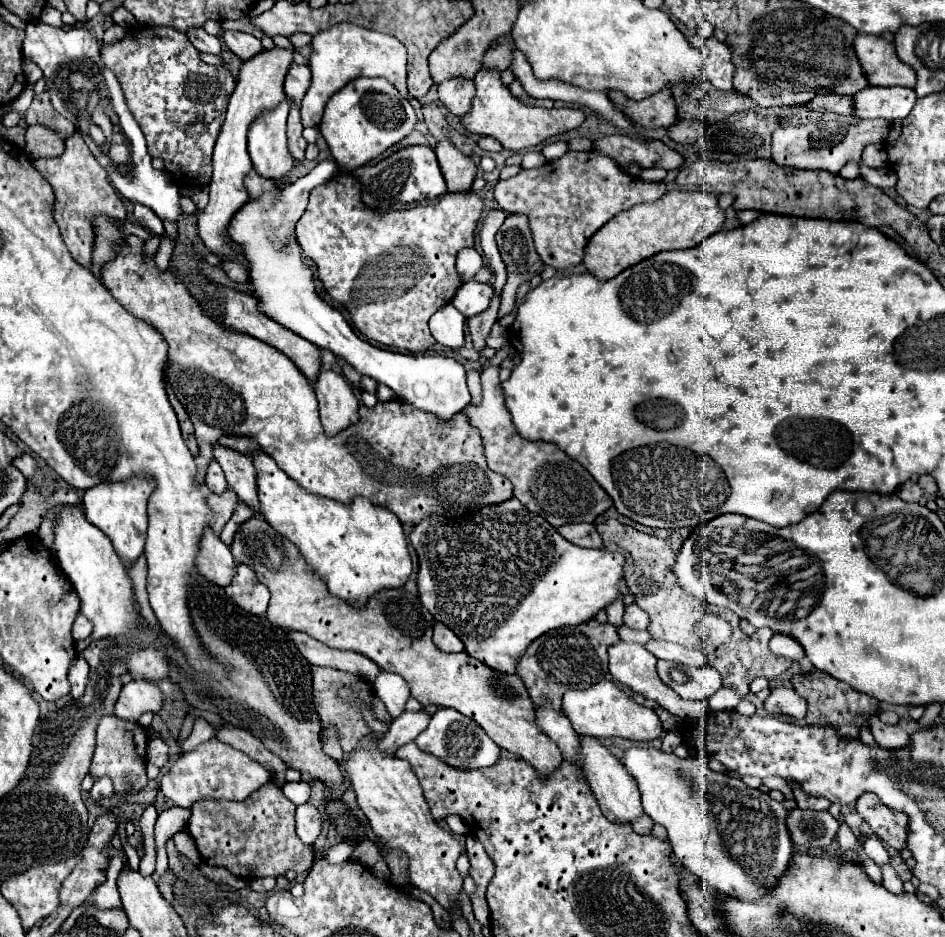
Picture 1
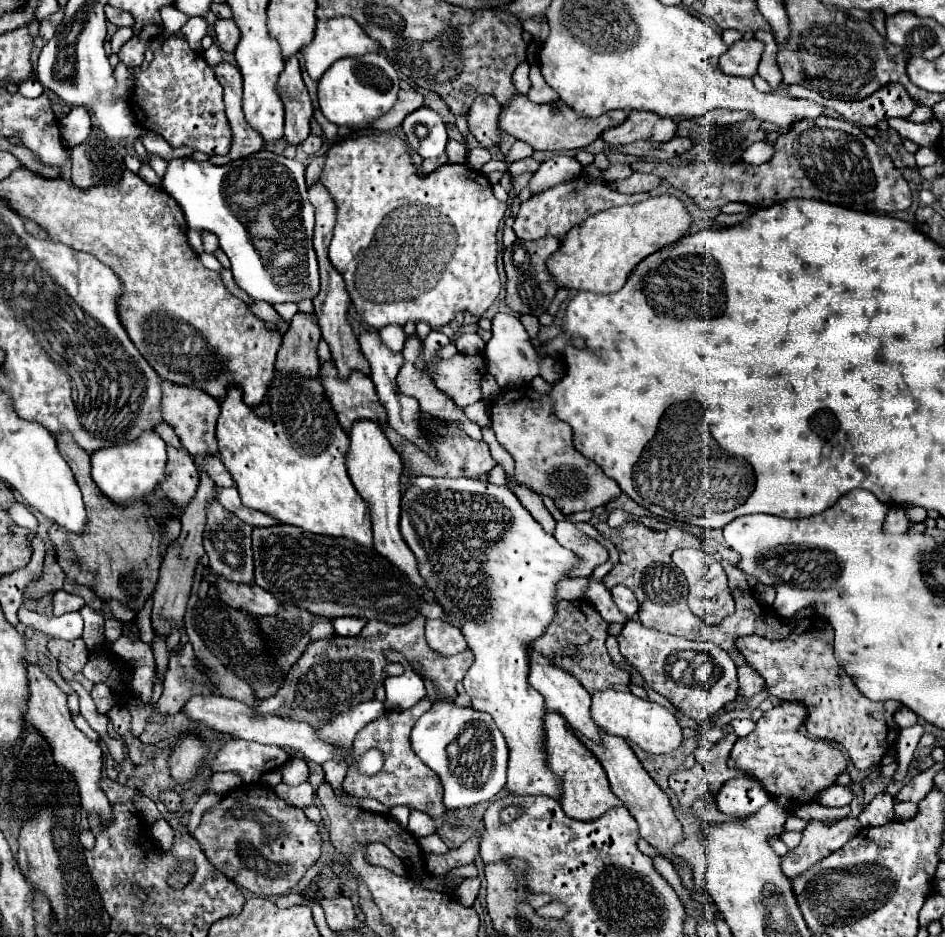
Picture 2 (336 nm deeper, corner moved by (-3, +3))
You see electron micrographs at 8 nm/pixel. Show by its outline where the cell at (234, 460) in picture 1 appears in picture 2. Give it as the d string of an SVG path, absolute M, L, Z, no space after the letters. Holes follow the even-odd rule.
M161 381L161 391L163 391L163 399L161 399L163 419L175 429L175 433L179 435L183 447L191 455L217 453L215 423L217 423L219 403L201 389L193 389L189 385L175 385L171 381Z

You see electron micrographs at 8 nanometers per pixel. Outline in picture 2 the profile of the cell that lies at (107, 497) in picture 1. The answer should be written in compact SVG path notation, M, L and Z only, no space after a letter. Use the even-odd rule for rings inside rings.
M141 433L135 441L113 445L109 449L97 449L91 453L91 477L97 483L97 487L113 501L113 503L131 503L131 501L143 501L143 495L153 491L163 475L165 475L165 441L153 433Z

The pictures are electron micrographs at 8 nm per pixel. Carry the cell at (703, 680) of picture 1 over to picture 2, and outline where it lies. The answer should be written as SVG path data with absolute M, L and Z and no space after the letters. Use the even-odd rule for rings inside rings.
M631 617L621 635L617 637L619 651L623 659L635 667L645 683L667 697L677 709L693 717L697 723L709 721L725 703L737 699L737 671L733 659L717 647L715 643L689 641L683 637L673 637L649 627L643 627L637 617Z

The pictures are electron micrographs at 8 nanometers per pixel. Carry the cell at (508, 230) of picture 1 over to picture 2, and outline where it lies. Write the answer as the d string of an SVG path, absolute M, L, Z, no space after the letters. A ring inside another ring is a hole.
M543 237L537 243L533 241L517 241L511 249L505 249L503 263L505 263L505 273L507 273L507 297L505 303L513 313L519 315L535 315L539 317L541 313L547 313L547 307L551 305L555 297L555 283L547 271L545 261L555 253L559 247L559 239L555 237Z

